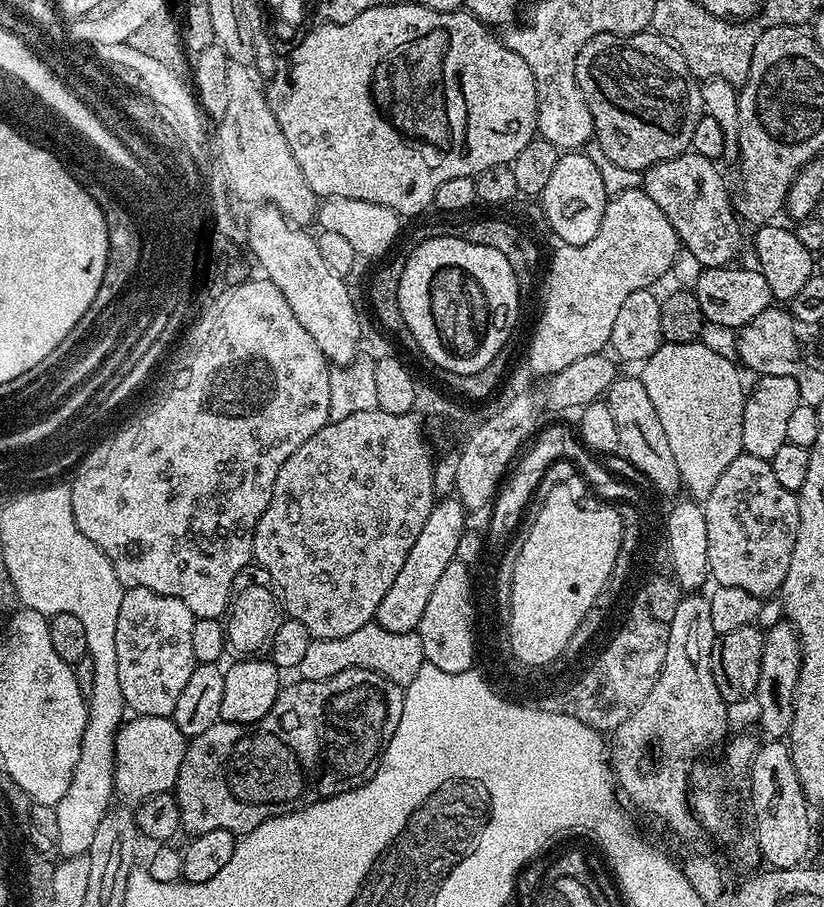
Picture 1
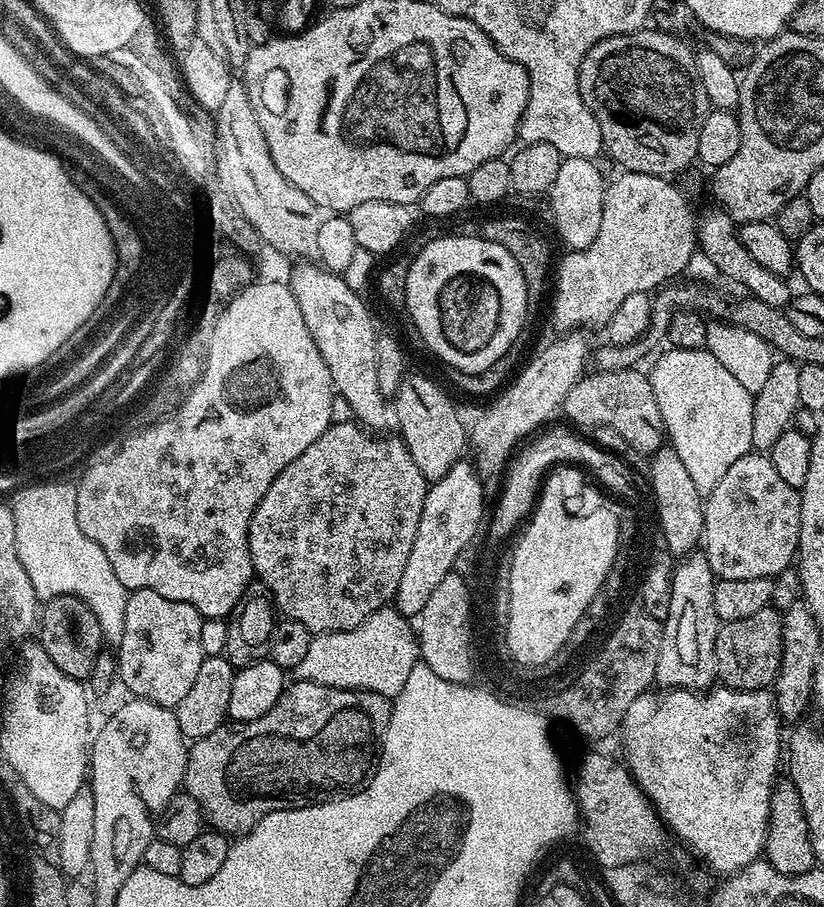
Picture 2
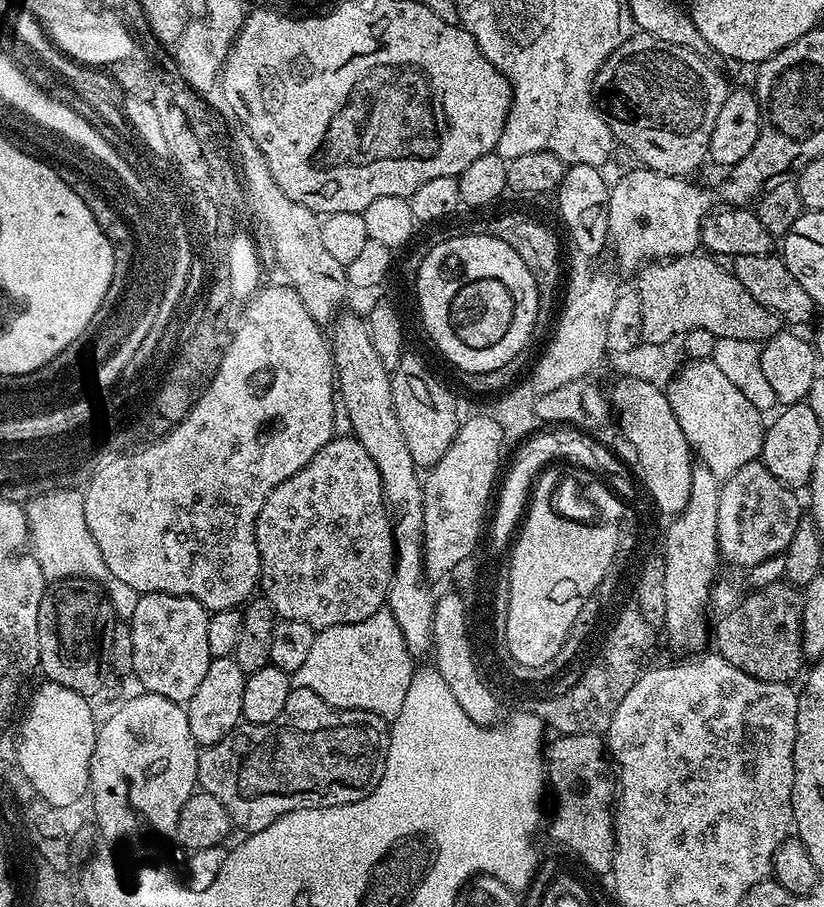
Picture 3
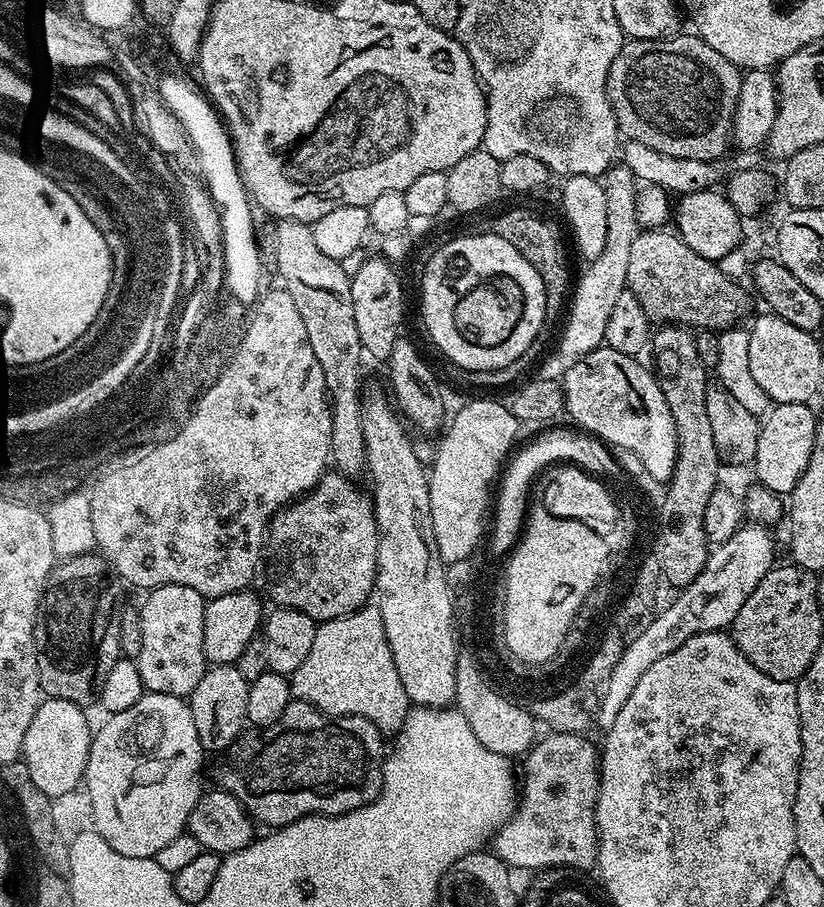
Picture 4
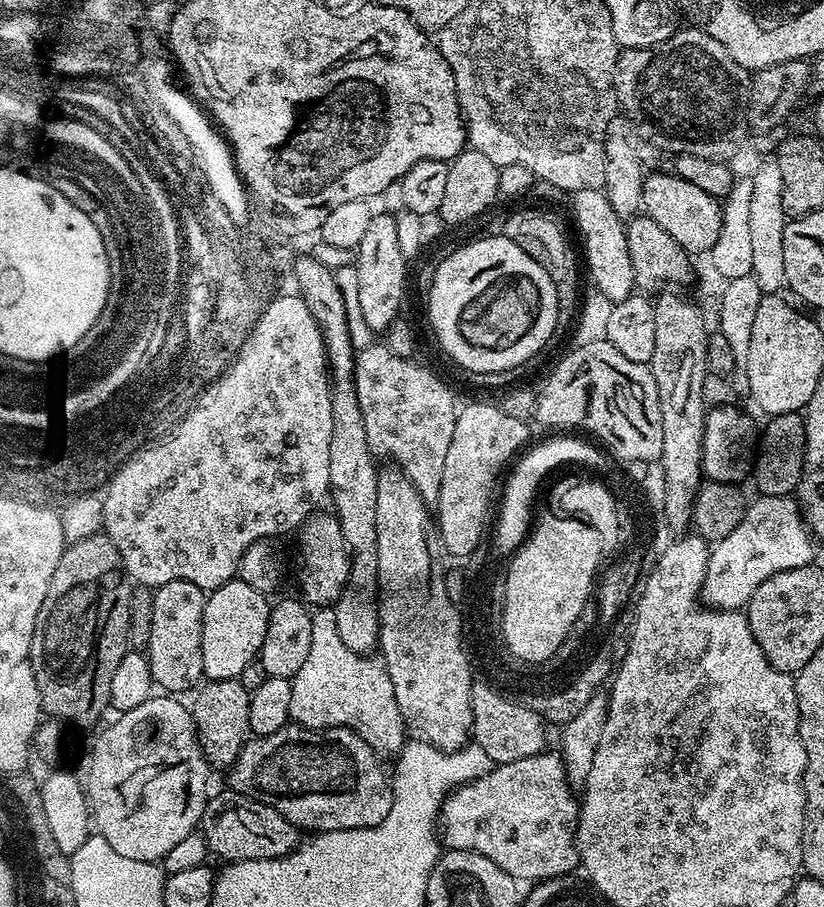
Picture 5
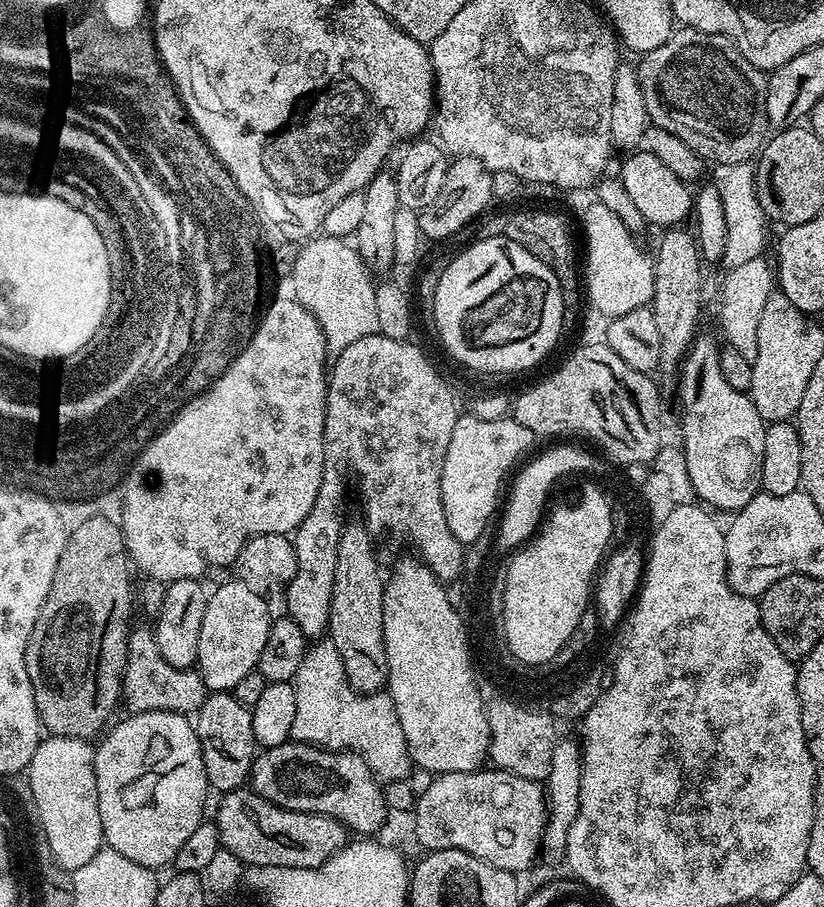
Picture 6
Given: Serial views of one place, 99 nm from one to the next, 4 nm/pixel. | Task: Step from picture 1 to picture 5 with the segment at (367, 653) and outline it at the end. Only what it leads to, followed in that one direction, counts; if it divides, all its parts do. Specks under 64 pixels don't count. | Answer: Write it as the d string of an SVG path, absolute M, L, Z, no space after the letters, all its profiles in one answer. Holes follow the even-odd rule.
M320 606L312 612L310 631L310 650L298 674L291 678L291 723L304 728L349 728L381 757L395 757L405 746L406 725L383 659L350 650L338 636L336 614L331 607Z

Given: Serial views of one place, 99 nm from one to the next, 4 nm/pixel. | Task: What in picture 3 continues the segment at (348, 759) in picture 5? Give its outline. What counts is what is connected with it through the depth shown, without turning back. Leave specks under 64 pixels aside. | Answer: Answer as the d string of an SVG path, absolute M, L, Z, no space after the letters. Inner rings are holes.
M293 687L286 698L286 706L282 706L282 714L261 731L264 733L260 744L240 744L239 731L233 730L216 744L201 747L196 754L196 782L226 806L226 814L230 814L233 825L239 831L241 828L241 833L251 834L294 810L342 806L369 796L384 773L388 750L382 746L382 741L389 731L389 725L378 714L333 710L318 694Z

